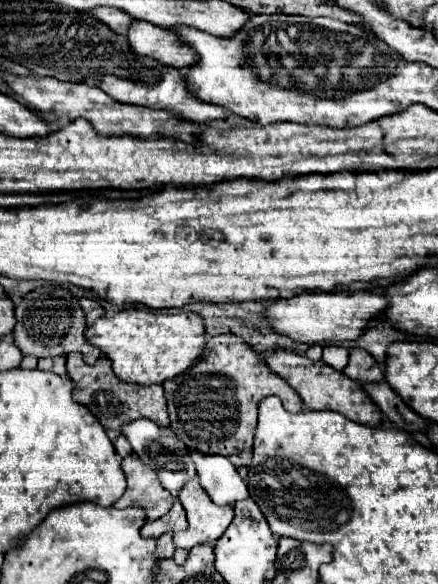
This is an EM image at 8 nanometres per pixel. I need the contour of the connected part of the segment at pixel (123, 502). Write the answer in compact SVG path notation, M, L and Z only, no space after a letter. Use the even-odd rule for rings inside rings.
M126 456L122 460L122 470L128 480L126 492L114 502L114 508L140 506L146 512L146 520L156 520L170 510L174 498L166 488L162 488L154 470L146 468L136 456ZM170 498L170 500L168 500Z

